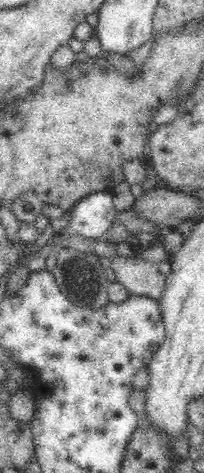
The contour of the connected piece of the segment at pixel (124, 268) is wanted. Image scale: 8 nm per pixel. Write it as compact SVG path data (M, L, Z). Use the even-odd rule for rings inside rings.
M107 244L106 257L110 260L116 281L124 285L131 296L148 296L158 299L164 291L165 275L145 258L120 256Z

